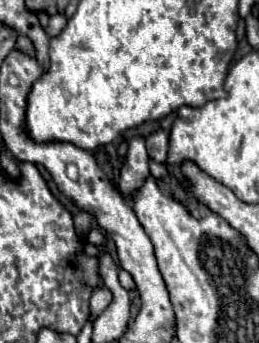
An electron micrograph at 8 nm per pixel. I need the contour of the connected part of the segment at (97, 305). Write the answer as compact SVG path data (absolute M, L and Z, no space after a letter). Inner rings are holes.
M105 287L95 289L91 295L91 319L97 319L107 309L109 303L111 303L111 291Z

